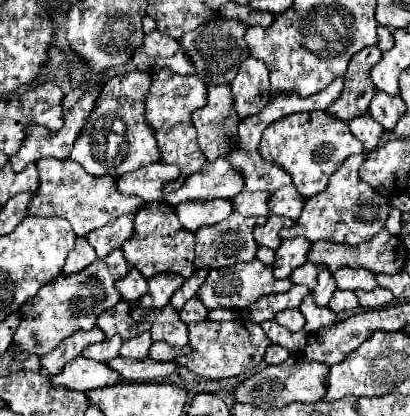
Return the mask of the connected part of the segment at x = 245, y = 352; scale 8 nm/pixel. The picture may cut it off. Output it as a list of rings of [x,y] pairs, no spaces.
[[[205,319],[205,321],[197,321],[189,325],[189,347],[193,351],[189,355],[177,357],[175,363],[207,379],[237,377],[237,375],[253,371],[263,361],[269,345],[271,341],[265,337],[265,333],[261,331],[257,323],[251,323],[247,319],[235,319],[235,321]]]

